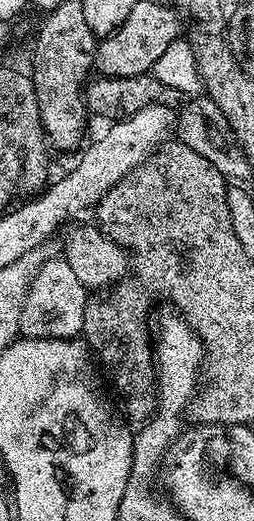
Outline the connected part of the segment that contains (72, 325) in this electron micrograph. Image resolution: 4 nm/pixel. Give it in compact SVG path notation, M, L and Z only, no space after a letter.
M58 256L35 276L21 309L21 334L26 338L76 338L83 328L87 291L75 276L71 264Z

